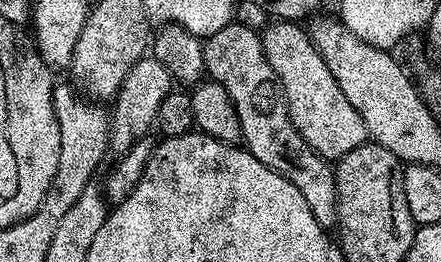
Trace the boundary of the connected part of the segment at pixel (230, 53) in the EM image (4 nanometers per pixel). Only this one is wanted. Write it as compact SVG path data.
M231 22L228 26L224 26L224 30L205 37L202 49L206 63L206 76L213 83L224 86L224 90L236 110L242 131L241 143L246 151L251 152L260 162L264 162L264 166L268 166L276 174L283 176L289 184L296 186L296 190L300 190L300 194L304 194L304 202L308 202L316 222L320 222L322 228L333 229L338 222L338 195L334 181L334 168L324 157L316 154L316 150L307 146L304 138L300 138L290 117L286 97L282 95L282 89L278 86L278 79L274 76L272 66L268 66L268 58L264 54L261 35L246 24Z

